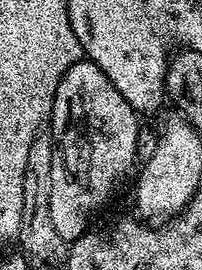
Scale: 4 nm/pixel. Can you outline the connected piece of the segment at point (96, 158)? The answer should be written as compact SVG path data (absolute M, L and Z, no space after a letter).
M74 63L61 77L49 120L49 134L55 146L49 212L63 240L80 239L92 226L91 218L110 201L111 194L136 174L139 119L129 101L117 93L117 85L101 73L96 63Z

